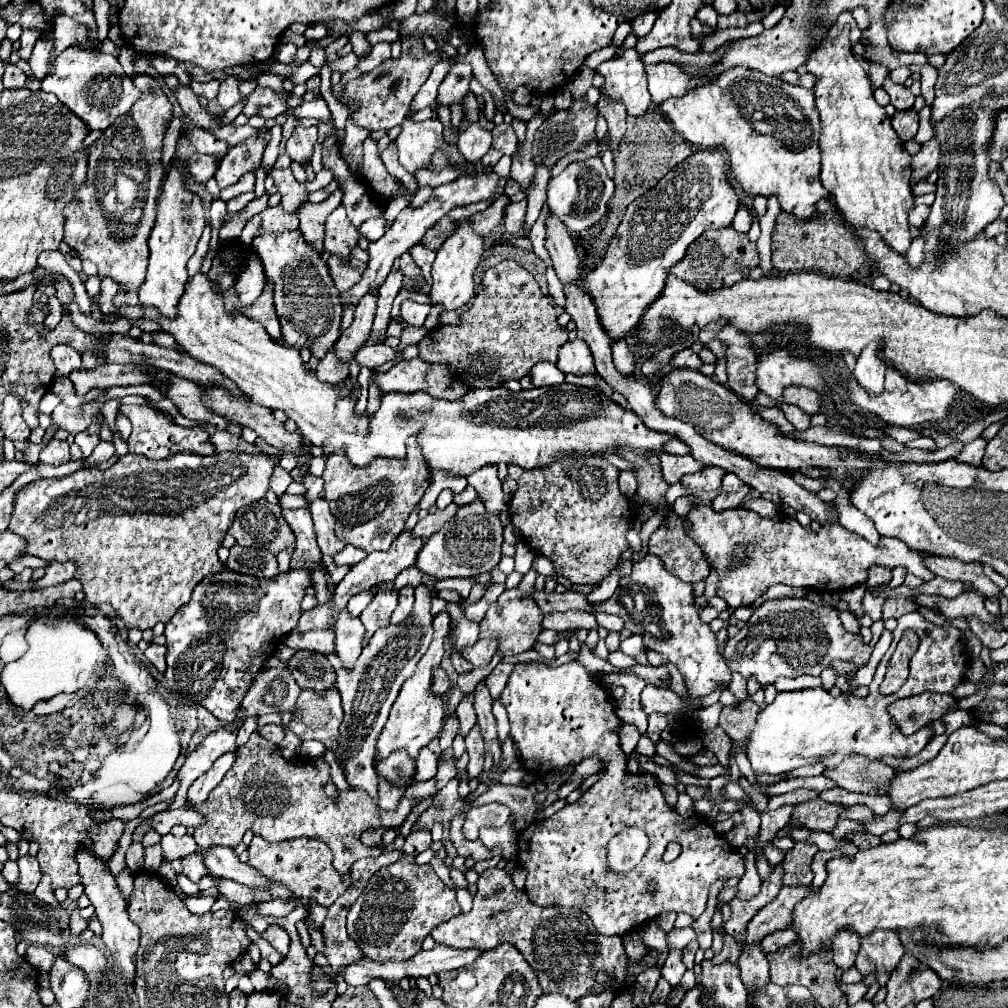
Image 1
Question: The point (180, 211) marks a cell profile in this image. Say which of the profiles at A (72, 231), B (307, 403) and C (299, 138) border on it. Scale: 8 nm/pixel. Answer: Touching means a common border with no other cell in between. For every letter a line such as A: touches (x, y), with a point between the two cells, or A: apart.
A: touches (149, 235)
B: touches (176, 305)
C: apart

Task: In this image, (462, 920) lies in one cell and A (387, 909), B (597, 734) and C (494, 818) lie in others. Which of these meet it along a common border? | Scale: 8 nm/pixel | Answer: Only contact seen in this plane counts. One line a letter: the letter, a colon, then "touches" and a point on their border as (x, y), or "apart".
A: touches (444, 922)
B: touches (571, 907)
C: apart

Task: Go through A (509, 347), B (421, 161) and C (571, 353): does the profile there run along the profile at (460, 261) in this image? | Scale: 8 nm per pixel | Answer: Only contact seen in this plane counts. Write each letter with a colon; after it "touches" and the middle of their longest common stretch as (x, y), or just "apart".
A: touches (474, 285)
B: apart
C: apart

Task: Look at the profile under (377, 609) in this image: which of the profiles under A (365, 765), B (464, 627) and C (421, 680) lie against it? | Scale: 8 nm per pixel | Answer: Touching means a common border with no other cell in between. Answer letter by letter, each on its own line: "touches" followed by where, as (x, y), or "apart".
A: touches (374, 633)
B: apart
C: apart

